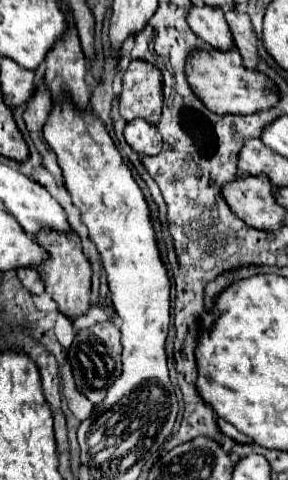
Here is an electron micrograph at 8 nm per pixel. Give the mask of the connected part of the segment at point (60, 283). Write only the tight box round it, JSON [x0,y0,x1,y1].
[17,229,91,317]

